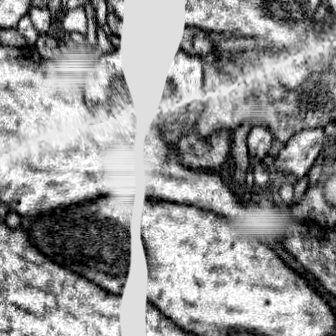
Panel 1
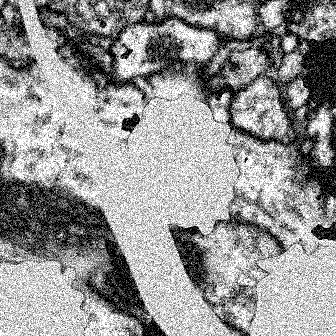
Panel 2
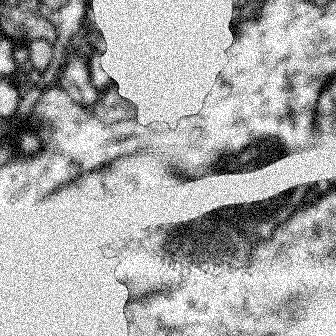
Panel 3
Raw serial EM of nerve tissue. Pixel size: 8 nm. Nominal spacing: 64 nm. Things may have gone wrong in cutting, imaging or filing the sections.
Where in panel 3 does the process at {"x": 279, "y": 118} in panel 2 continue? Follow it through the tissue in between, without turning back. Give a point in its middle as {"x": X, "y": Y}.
{"x": 73, "y": 79}

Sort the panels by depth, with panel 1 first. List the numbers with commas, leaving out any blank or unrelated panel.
1, 3, 2

